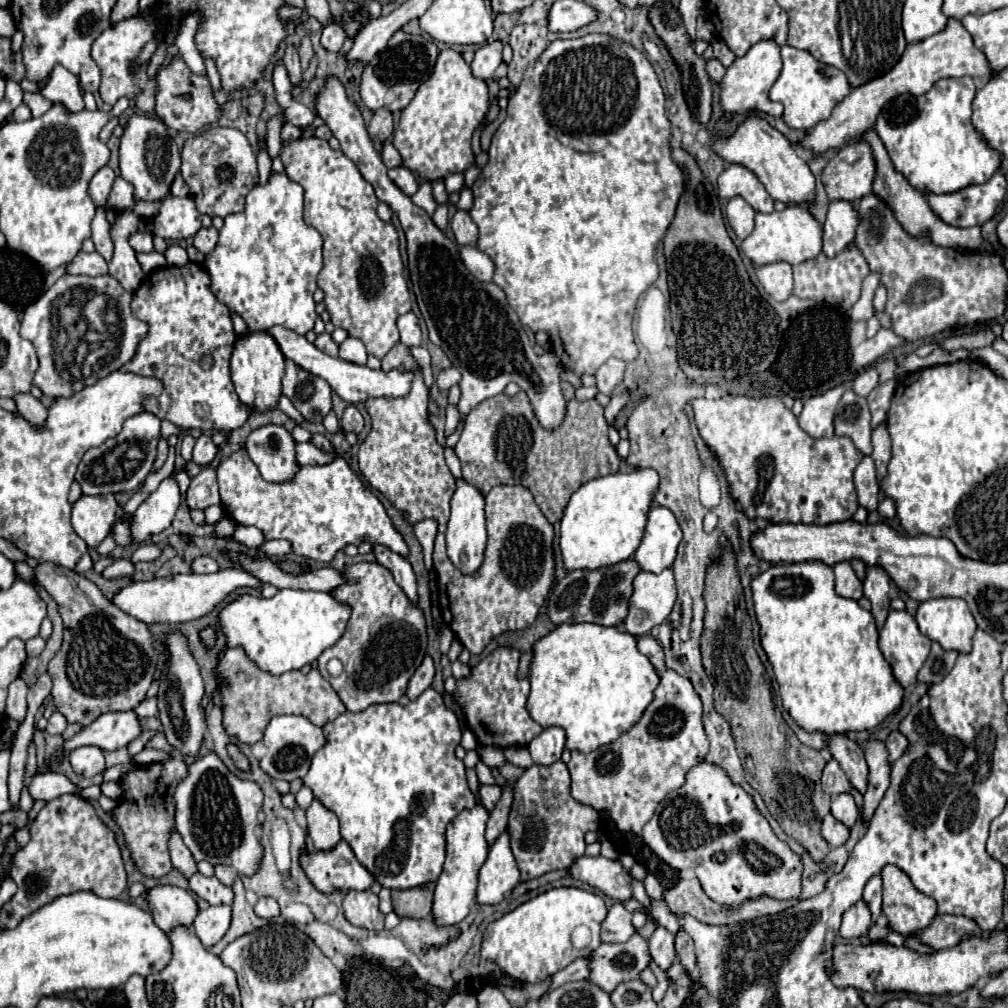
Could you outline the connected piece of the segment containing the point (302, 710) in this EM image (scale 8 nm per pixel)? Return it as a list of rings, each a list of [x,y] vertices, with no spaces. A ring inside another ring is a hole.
[[[226,649],[214,667],[214,677],[224,681],[216,685],[216,691],[222,697],[222,725],[226,733],[250,747],[262,739],[268,721],[276,715],[302,715],[310,723],[322,727],[346,711],[342,699],[318,669],[312,669],[308,675],[302,671],[288,671],[272,677],[256,663],[248,661],[242,649]]]

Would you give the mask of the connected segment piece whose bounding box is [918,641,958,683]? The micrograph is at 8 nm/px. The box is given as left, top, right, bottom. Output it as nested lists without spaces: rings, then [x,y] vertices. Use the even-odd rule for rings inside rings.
[[[934,641],[924,667],[918,671],[918,681],[924,681],[924,683],[942,681],[952,671],[956,657],[958,657],[956,651],[946,651],[940,647],[940,643]]]

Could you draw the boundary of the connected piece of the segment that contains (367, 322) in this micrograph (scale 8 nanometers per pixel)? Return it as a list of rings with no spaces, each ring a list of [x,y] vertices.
[[[318,137],[294,139],[282,145],[280,159],[286,175],[304,187],[304,223],[314,227],[324,239],[324,267],[318,275],[318,287],[324,291],[324,303],[336,327],[346,329],[352,337],[364,341],[370,355],[384,357],[398,343],[396,319],[410,311],[410,293],[404,279],[404,263],[400,257],[400,239],[392,223],[384,223],[376,215],[378,197],[372,185],[362,177],[356,163],[342,151],[332,151],[328,141]]]

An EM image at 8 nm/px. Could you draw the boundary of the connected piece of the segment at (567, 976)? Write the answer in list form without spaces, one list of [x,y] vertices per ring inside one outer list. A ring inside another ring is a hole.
[[[576,959],[574,963],[570,963],[566,969],[560,969],[558,973],[554,973],[550,977],[550,989],[556,989],[568,981],[580,981],[588,977],[588,959]]]

